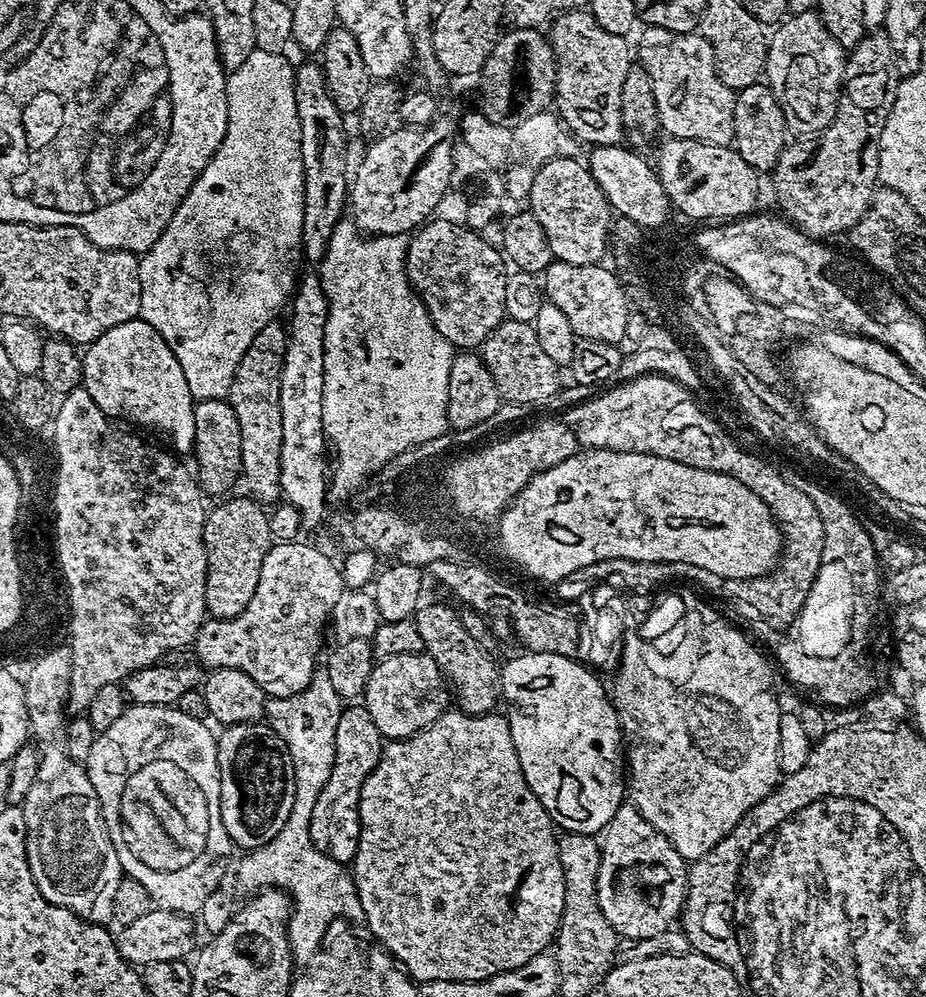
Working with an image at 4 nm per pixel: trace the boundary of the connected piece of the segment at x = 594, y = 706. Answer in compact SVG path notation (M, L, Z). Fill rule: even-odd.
M525 651L523 655L516 656L513 660L508 660L502 664L500 668L500 691L506 704L508 700L509 708L506 709L506 715L510 726L510 738L514 738L514 750L518 754L518 762L522 766L526 782L534 790L538 802L542 802L542 806L548 811L548 817L557 829L564 832L599 834L604 831L606 822L610 822L610 818L614 818L614 810L618 810L618 806L626 796L626 784L622 779L622 733L620 720L616 716L616 707L612 705L606 688L600 685L599 678L595 676L597 673L585 667L579 659L563 657L556 653L532 651Z

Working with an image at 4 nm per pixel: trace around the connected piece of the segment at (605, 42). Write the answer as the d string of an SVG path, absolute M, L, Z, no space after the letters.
M577 10L571 12L561 12L551 21L550 27L546 32L547 40L552 44L553 53L556 56L556 94L554 101L555 111L558 113L564 128L576 138L588 146L599 146L601 144L620 144L624 140L624 127L620 117L620 81L626 78L626 74L634 67L634 52L628 49L628 40L618 34L610 34L610 30L602 30L598 22L592 17L591 11Z

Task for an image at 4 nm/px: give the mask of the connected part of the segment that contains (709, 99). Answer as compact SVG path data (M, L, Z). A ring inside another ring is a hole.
M645 27L640 36L640 52L638 48L639 67L650 74L650 82L654 82L654 102L658 102L660 127L669 137L677 140L697 140L707 144L733 143L734 134L734 102L736 92L722 78L718 78L714 50L706 38L696 32L671 32L661 28Z

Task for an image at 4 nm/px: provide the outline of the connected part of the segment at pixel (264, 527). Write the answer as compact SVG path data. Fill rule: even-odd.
M247 494L229 495L216 509L204 517L204 549L206 550L206 594L204 610L211 619L238 618L262 578L262 562L273 546L269 513Z

